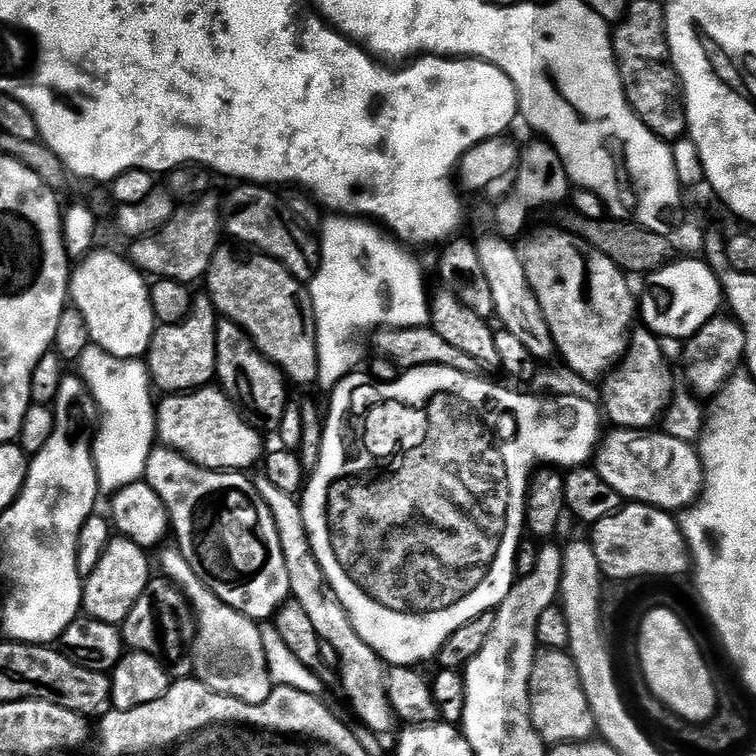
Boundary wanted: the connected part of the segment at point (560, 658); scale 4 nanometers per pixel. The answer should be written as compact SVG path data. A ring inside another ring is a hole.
M544 650L536 656L528 678L528 709L534 730L549 745L583 742L596 732L578 670L567 651Z

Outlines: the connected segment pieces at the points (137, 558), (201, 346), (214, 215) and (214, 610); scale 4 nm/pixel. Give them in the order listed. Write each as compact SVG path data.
M109 539L104 552L98 558L98 566L94 566L92 573L83 581L83 611L98 622L120 626L134 609L134 604L141 598L153 575L154 571L148 565L148 556L149 553L145 549L131 544L126 539Z
M207 294L193 299L191 311L178 324L160 324L148 347L149 377L164 394L183 394L207 388L216 375L216 325L218 313Z
M205 194L177 207L170 222L166 222L166 226L162 226L155 234L133 239L130 259L141 273L149 277L176 280L180 284L192 286L195 280L203 281L207 277L210 258L222 244L220 236L222 237L221 201L215 200L212 194Z
M172 554L169 558L168 572L167 575L179 585L194 609L195 639L191 642L190 649L192 668L196 671L193 672L195 679L204 683L210 692L247 704L266 702L274 685L268 674L266 641L260 634L261 627L257 621L223 604L178 554Z

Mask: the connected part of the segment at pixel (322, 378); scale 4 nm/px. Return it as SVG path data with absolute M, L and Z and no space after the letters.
M332 214L327 217L329 220L319 225L320 230L320 260L318 256L318 267L307 285L306 296L310 301L310 316L314 321L314 331L316 334L316 350L318 352L318 384L325 390L331 390L345 380L346 377L353 375L357 371L356 363L360 360L360 344L352 340L359 334L363 328L372 328L371 330L383 330L385 328L423 328L430 320L430 300L426 295L424 297L424 280L420 277L420 268L403 252L405 249L387 231L381 230L375 223L369 222L364 218L353 218L343 214Z

